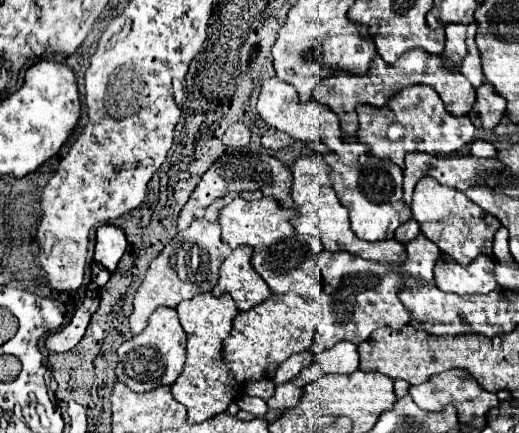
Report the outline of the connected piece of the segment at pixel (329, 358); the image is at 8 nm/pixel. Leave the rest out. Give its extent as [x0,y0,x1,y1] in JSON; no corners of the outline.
[315,340,359,372]

